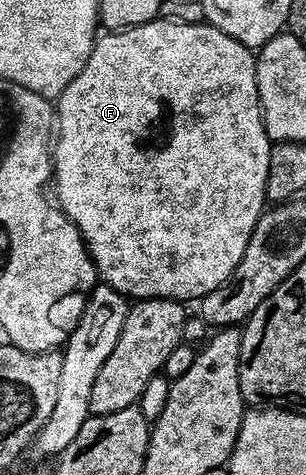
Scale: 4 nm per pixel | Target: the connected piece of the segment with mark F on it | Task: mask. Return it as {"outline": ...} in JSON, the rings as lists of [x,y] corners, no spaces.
{"outline":[[[158,18],[148,20],[145,24],[140,24],[134,28],[122,28],[120,30],[110,31],[109,36],[102,35],[96,41],[91,50],[91,54],[87,58],[87,62],[83,66],[83,70],[79,70],[79,74],[75,74],[75,78],[67,86],[67,90],[63,90],[61,95],[55,101],[55,143],[52,145],[53,154],[53,174],[51,177],[51,188],[57,191],[55,196],[56,203],[59,205],[65,216],[71,223],[77,226],[79,234],[83,238],[83,242],[89,251],[89,257],[92,258],[93,264],[97,267],[97,275],[104,283],[109,284],[115,290],[119,290],[119,294],[123,294],[127,298],[134,301],[139,300],[156,300],[158,302],[168,302],[171,300],[179,300],[182,302],[200,301],[202,296],[206,296],[211,290],[218,288],[223,282],[227,282],[227,278],[235,270],[235,266],[239,266],[239,258],[243,258],[243,250],[247,250],[247,242],[251,238],[251,230],[255,230],[255,222],[259,222],[261,213],[267,207],[265,198],[265,187],[267,186],[267,170],[269,169],[269,150],[271,141],[265,123],[261,120],[261,103],[259,102],[259,90],[257,89],[257,58],[256,55],[247,46],[243,46],[243,42],[239,42],[235,38],[231,38],[227,34],[223,34],[223,30],[219,30],[214,24],[208,22],[199,24],[178,23],[173,19]]]}

